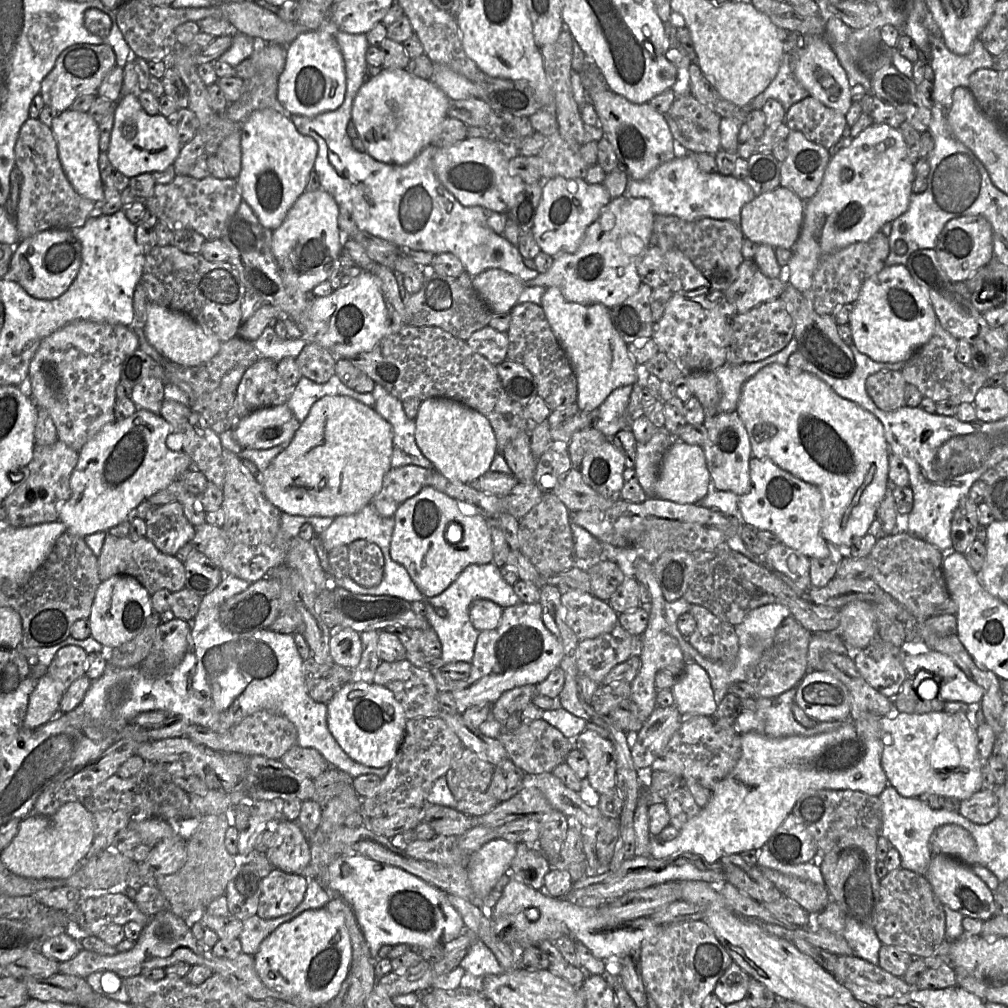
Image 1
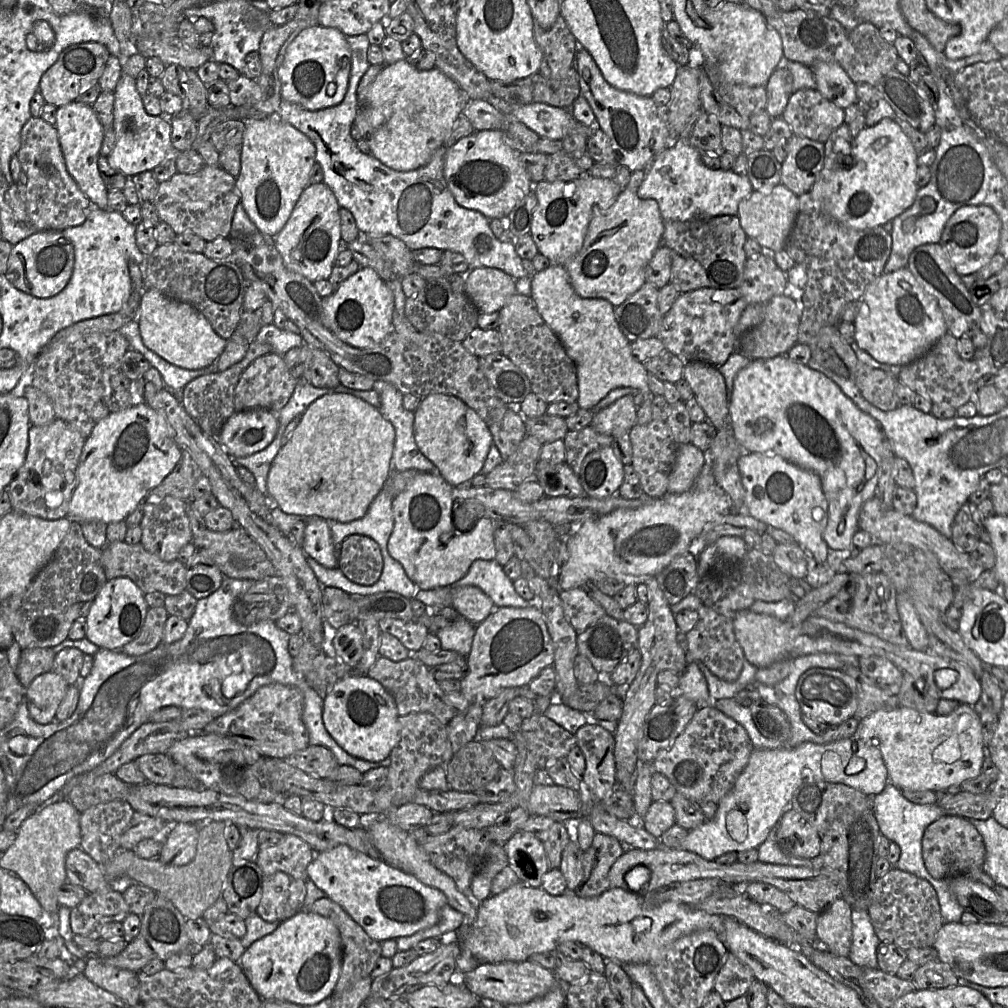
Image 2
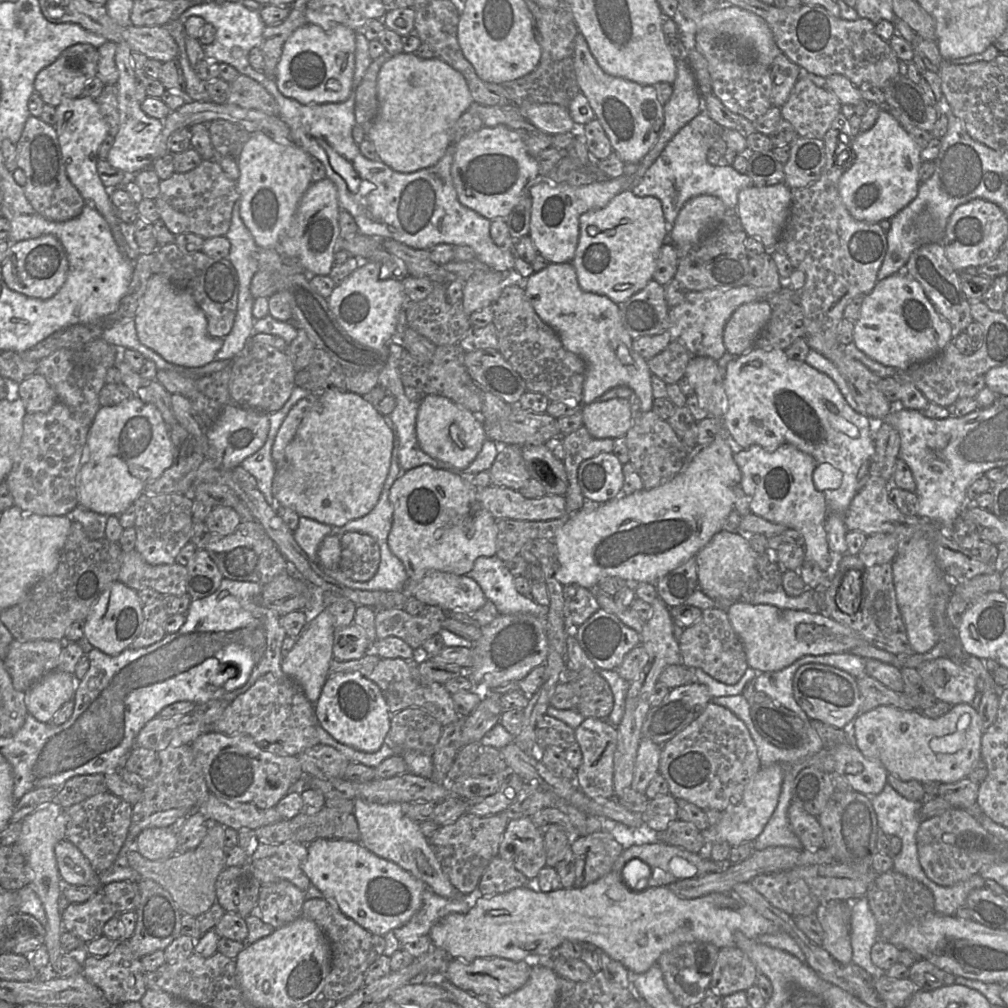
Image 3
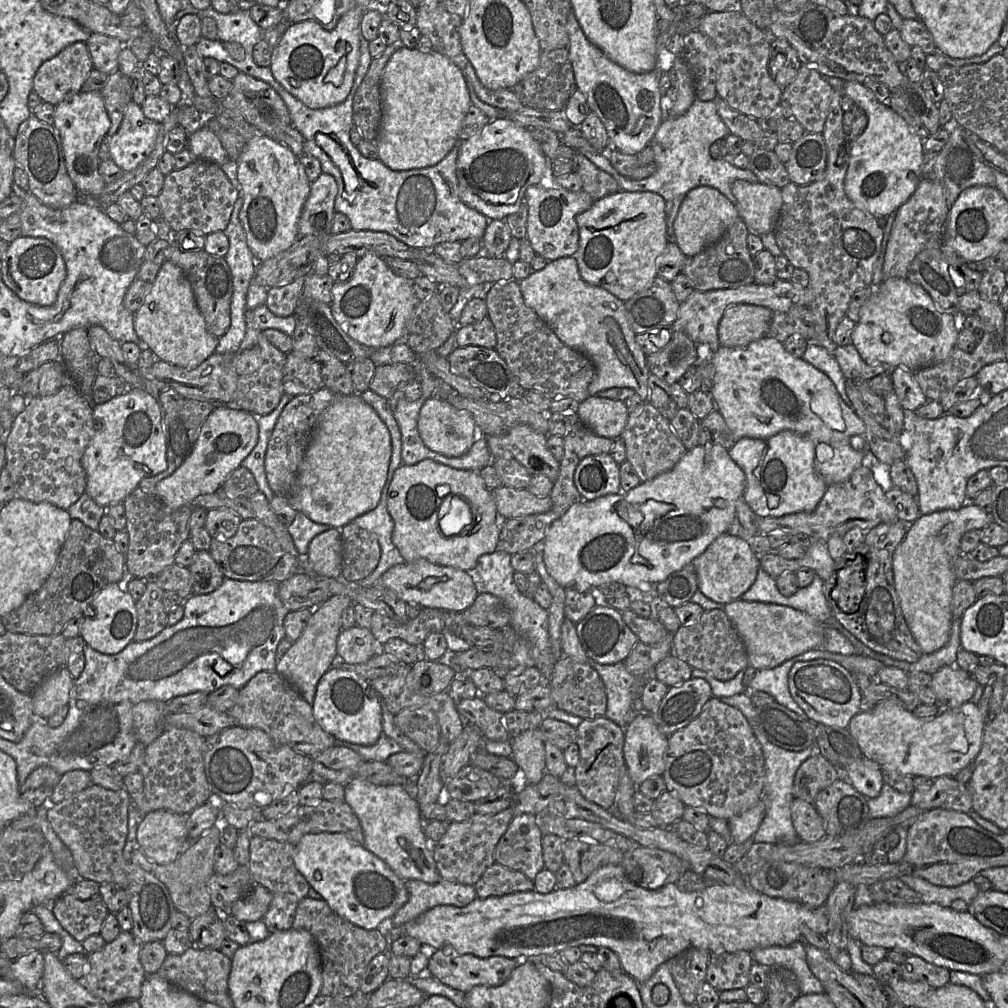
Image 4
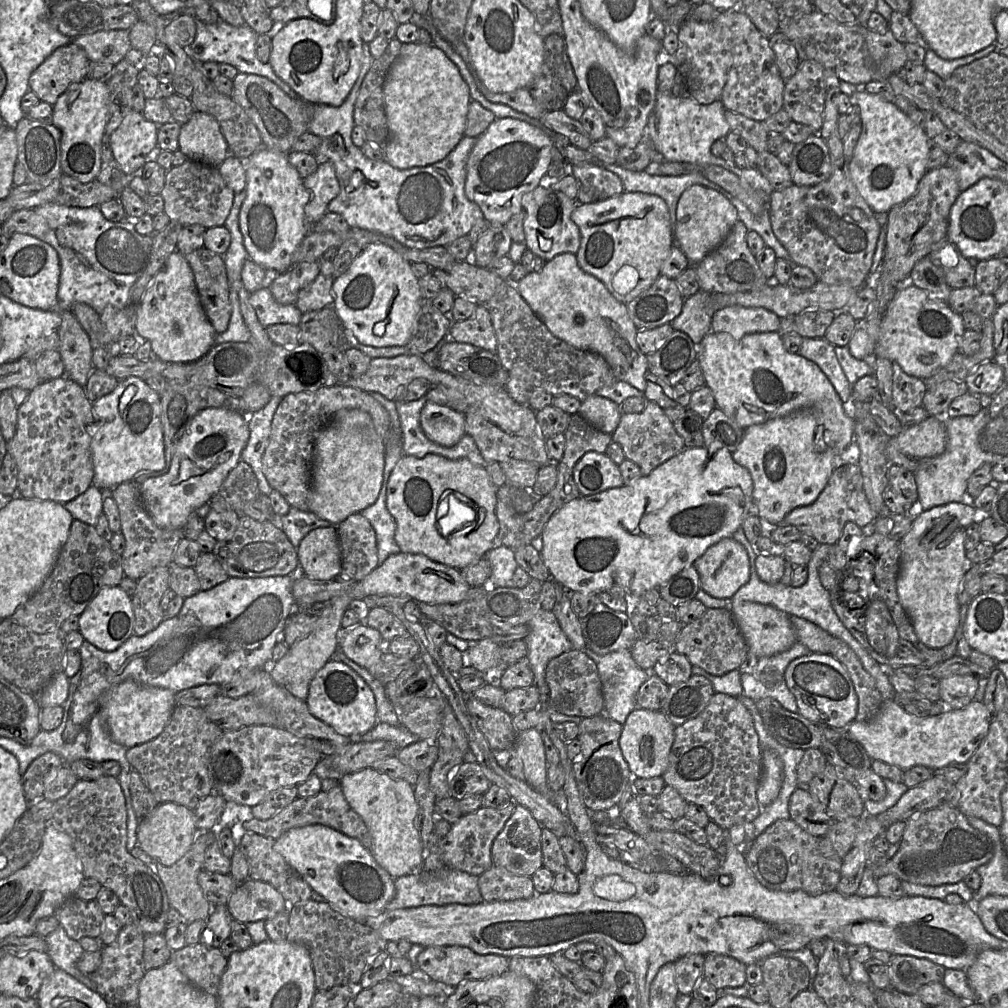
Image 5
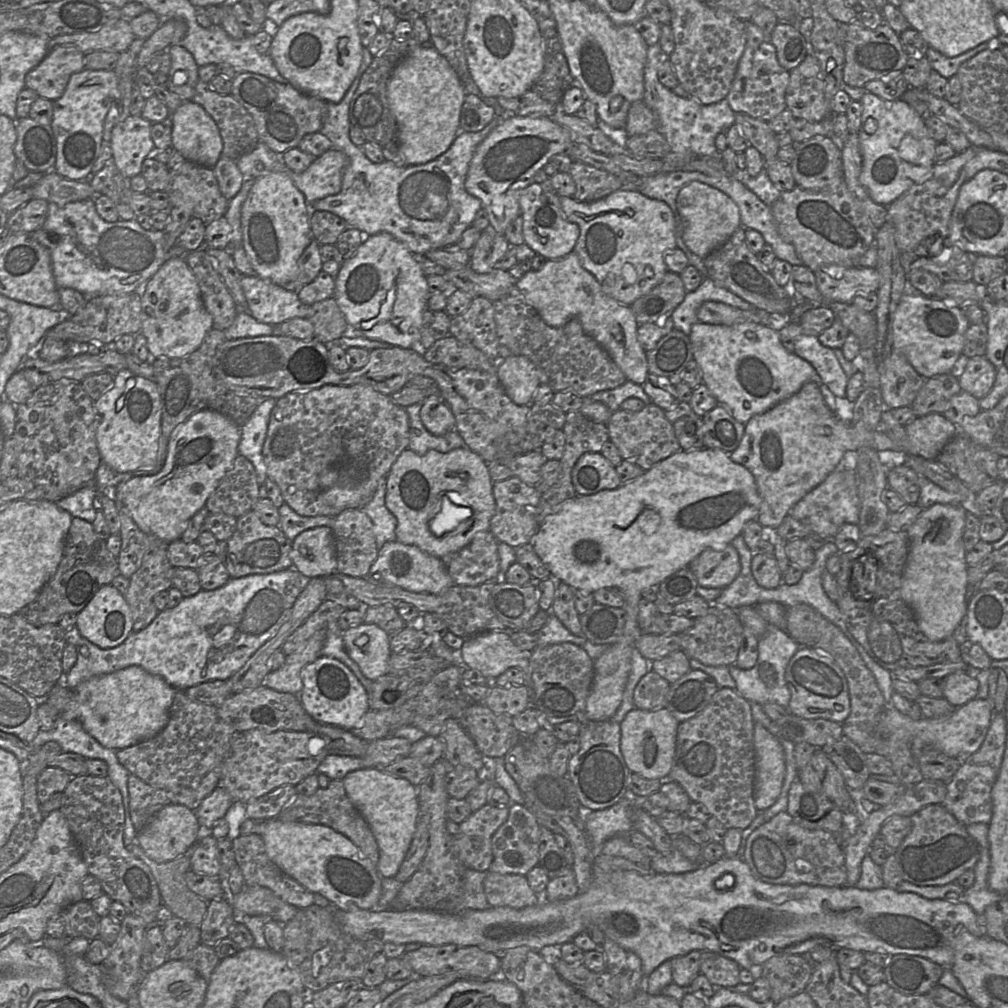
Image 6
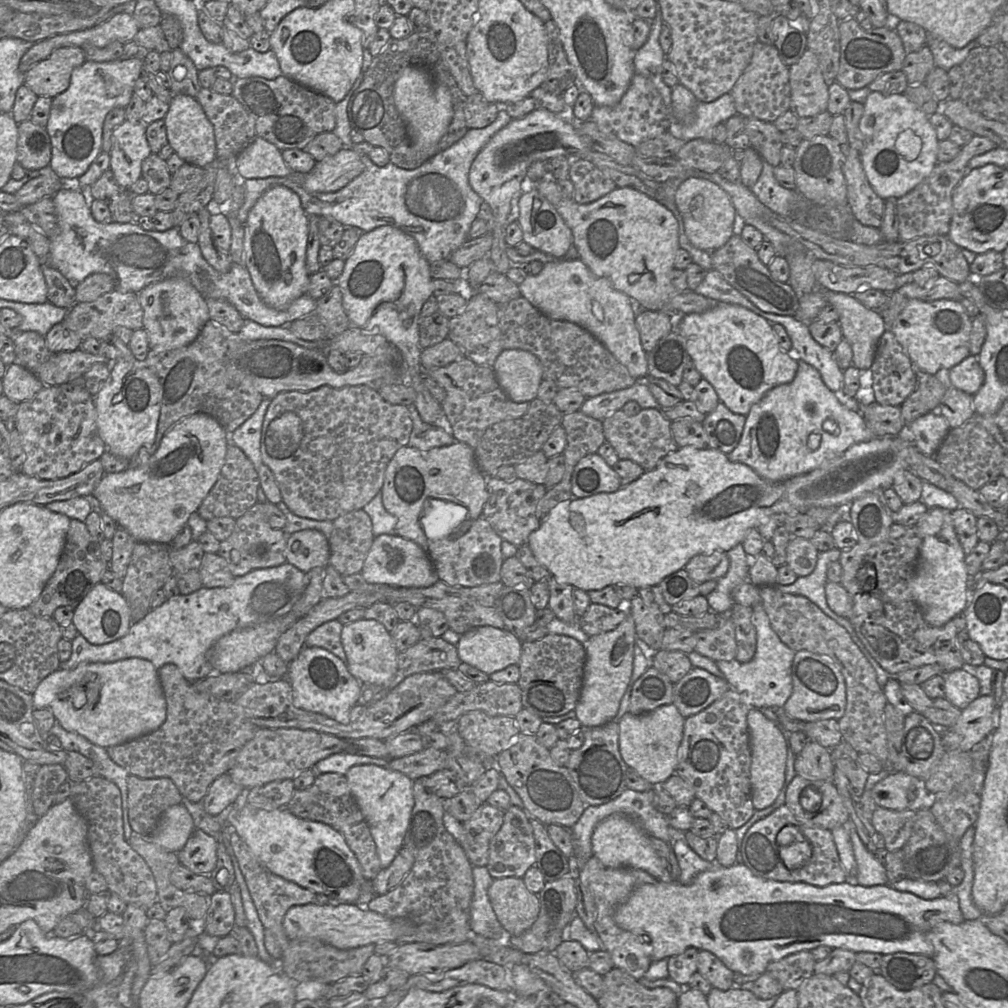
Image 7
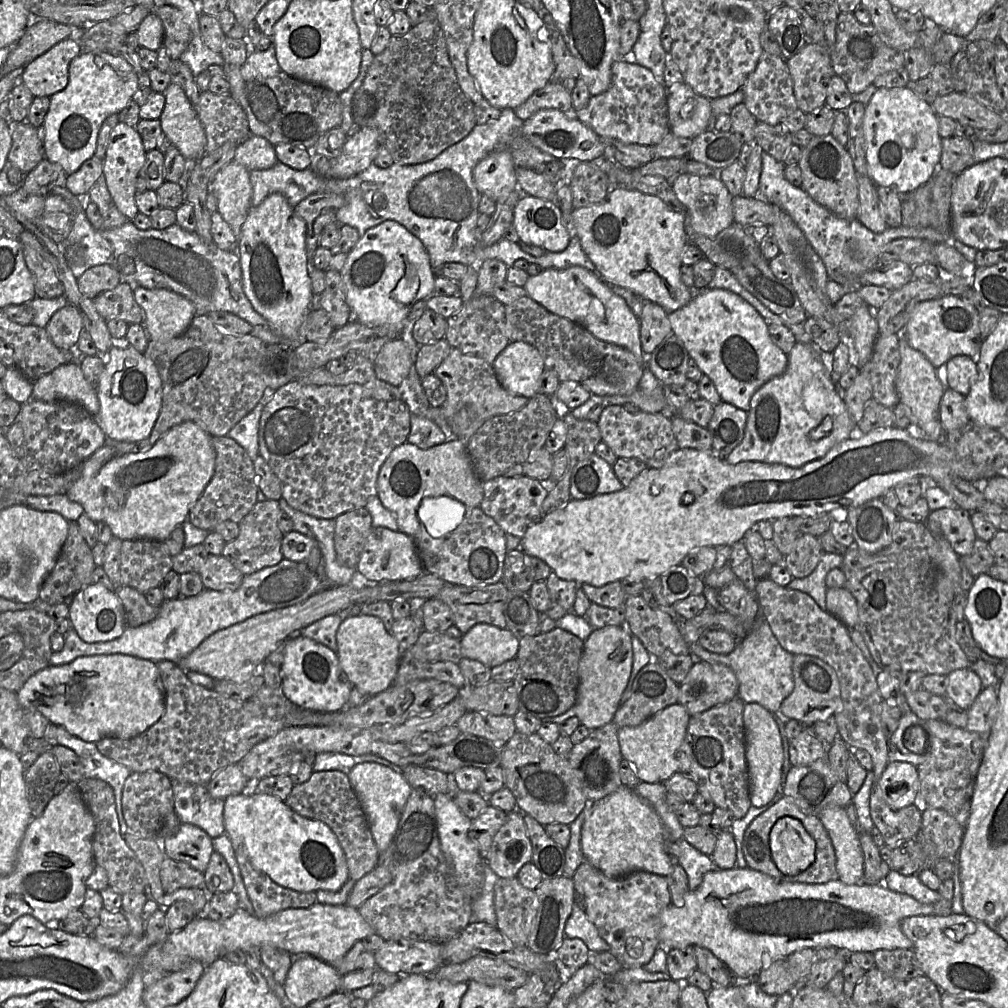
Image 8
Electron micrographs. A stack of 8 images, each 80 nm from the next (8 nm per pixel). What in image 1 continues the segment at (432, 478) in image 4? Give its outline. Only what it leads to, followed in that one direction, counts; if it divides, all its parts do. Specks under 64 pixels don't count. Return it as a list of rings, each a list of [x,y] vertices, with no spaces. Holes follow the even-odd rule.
[[[425,487],[395,512],[390,542],[391,559],[407,570],[425,598],[444,592],[467,566],[487,564],[493,560],[488,518],[475,508],[465,506],[462,501],[456,501],[432,487]],[[451,524],[458,524],[452,528],[457,529],[454,540],[447,539],[445,535]]]

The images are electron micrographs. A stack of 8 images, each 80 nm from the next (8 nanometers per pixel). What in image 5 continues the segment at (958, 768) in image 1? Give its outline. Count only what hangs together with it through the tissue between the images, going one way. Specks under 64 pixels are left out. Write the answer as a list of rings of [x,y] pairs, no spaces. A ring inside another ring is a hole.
[[[884,700],[871,719],[866,721],[853,720],[847,727],[847,731],[862,745],[872,760],[895,765],[903,771],[916,765],[922,765],[934,771],[953,763],[967,764],[985,739],[990,723],[988,709],[982,701],[973,700],[962,709],[944,708],[930,713],[927,717],[918,718],[907,713],[896,700]]]

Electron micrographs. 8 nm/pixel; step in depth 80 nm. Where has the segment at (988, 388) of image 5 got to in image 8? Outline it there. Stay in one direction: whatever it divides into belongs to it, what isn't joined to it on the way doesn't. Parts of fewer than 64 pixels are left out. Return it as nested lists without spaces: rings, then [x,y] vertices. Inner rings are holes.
[[[966,355],[954,356],[938,370],[942,369],[946,387],[966,396],[977,377],[976,358]]]

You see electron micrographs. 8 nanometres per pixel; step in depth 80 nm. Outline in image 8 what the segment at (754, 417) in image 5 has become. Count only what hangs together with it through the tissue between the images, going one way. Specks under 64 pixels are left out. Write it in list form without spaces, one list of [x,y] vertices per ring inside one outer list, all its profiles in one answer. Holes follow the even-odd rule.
[[[695,289],[692,300],[668,314],[673,333],[683,342],[691,358],[714,383],[723,402],[749,411],[754,393],[770,379],[782,375],[788,365],[788,355],[771,339],[768,322],[746,300],[726,289]]]

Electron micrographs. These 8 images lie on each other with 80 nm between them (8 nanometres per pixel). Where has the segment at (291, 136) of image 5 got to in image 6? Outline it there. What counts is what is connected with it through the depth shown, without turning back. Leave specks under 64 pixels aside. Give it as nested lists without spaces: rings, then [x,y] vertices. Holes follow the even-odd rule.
[[[254,73],[237,74],[232,80],[231,95],[252,116],[259,141],[277,154],[298,147],[305,135],[319,132],[328,111],[327,101],[304,94],[290,83],[279,83]]]

